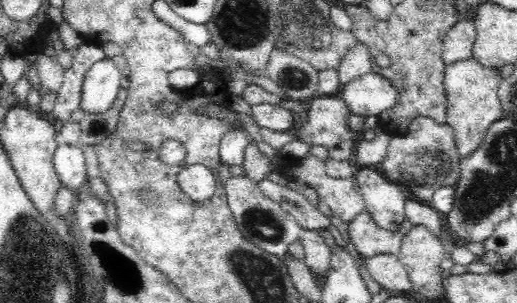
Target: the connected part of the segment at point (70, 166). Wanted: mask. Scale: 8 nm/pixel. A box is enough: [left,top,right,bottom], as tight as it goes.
[53,142,86,192]

